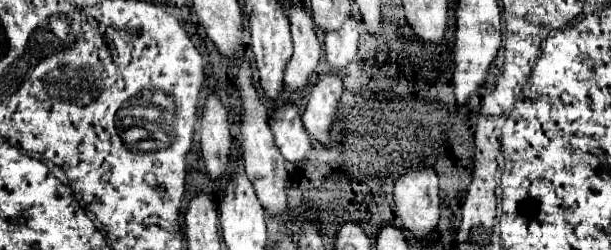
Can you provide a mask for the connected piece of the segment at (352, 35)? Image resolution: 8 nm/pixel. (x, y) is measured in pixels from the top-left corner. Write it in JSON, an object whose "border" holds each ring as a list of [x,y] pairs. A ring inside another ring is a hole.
{"border":[[[353,18],[349,20],[349,24],[343,24],[343,28],[339,28],[337,32],[327,32],[325,54],[329,66],[337,72],[345,70],[355,60],[357,46],[359,46],[359,26]]]}

